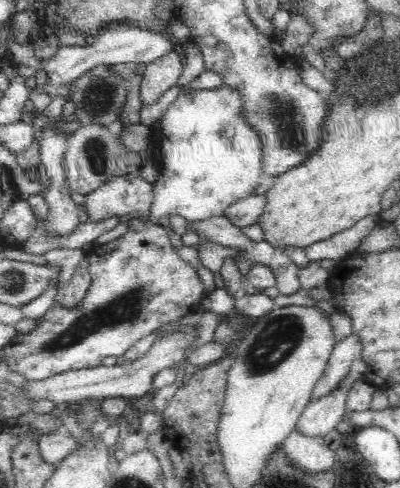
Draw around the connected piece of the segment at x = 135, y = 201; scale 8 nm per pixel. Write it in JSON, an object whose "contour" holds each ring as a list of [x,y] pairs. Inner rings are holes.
{"contour":[[[134,171],[128,175],[118,175],[104,185],[85,195],[88,221],[100,223],[112,216],[131,213],[148,220],[148,211],[153,201],[153,186],[141,182]]]}

